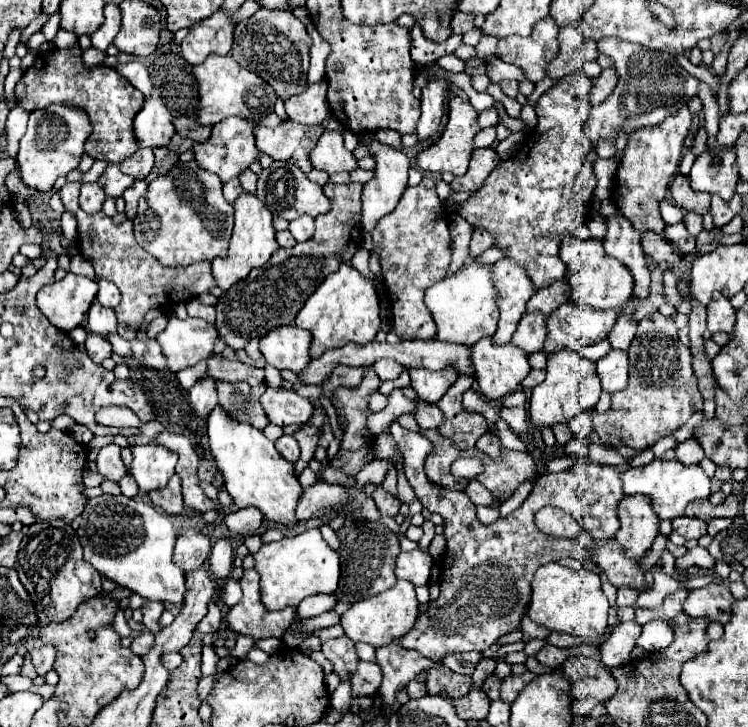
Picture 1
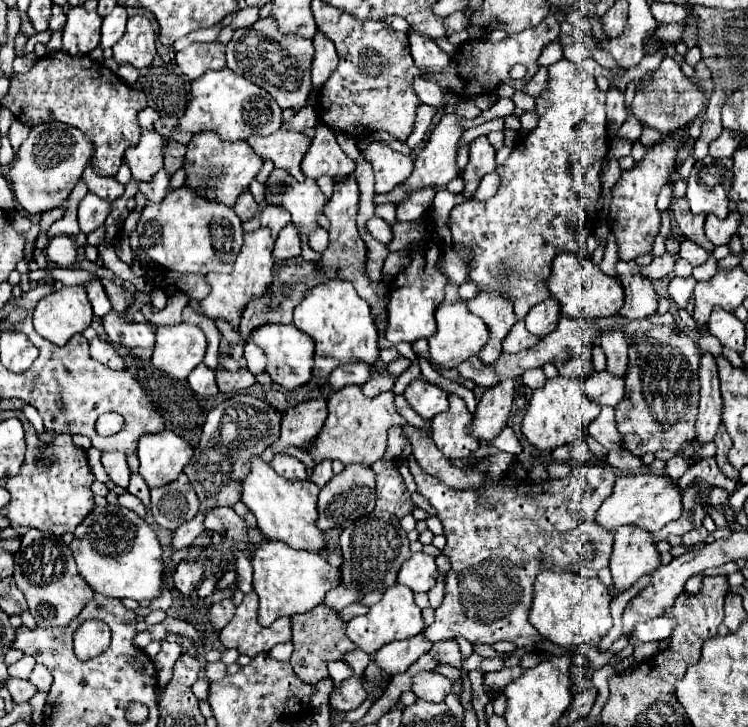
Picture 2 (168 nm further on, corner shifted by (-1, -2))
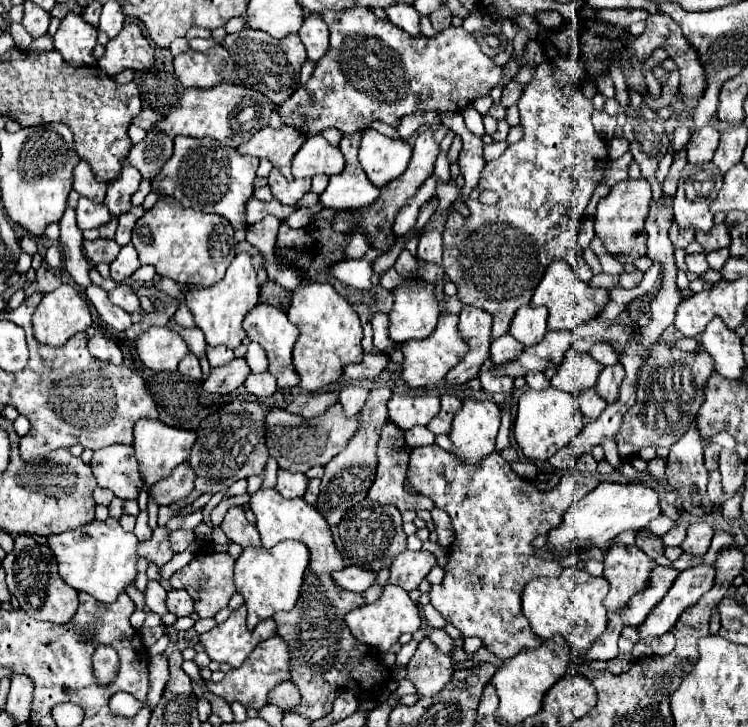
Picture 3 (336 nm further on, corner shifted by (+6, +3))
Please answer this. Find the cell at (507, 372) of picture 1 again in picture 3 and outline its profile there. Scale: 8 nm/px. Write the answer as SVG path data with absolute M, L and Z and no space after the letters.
M465 400L463 408L453 418L453 430L449 434L455 456L463 462L477 462L483 456L491 454L495 450L495 436L501 422L501 406L493 400Z

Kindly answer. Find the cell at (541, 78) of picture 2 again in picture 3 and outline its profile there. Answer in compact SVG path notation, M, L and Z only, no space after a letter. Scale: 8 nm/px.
M511 80L507 86L505 86L505 90L503 90L503 98L501 98L501 106L505 106L505 108L509 108L511 104L517 104L517 100L521 98L521 94L523 94L523 88L525 86L521 86L519 82L515 82L515 80Z

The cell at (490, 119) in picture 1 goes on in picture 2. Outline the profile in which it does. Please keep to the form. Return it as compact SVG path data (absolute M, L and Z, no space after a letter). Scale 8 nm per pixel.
M478 137L470 143L470 159L466 165L466 171L462 175L465 181L465 188L462 194L465 199L473 199L478 188L480 179L496 169L494 163L494 147L488 143L486 137Z

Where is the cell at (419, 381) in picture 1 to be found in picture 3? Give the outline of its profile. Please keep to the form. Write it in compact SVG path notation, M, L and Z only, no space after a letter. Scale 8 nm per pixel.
M393 394L389 400L389 420L395 422L401 430L413 428L417 424L425 426L433 416L441 410L441 402L437 396L405 396Z

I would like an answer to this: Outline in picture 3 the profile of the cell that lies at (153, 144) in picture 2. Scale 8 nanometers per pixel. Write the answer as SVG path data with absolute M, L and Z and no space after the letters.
M123 162L119 178L109 182L105 206L113 216L119 216L131 208L131 196L137 192L141 182L141 172L133 168L129 162Z

